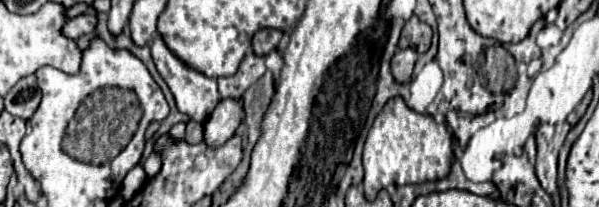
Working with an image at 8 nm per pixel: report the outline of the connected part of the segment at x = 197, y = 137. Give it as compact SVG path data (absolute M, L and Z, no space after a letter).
M188 125L186 141L188 143L202 143L204 141L204 127L202 125Z

